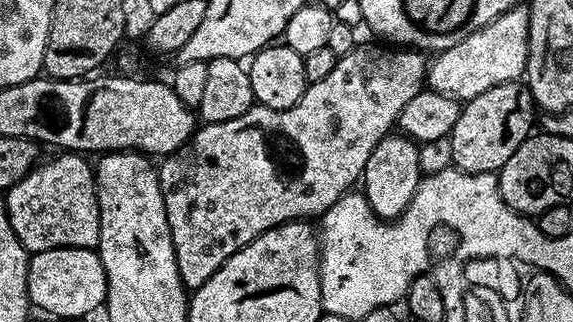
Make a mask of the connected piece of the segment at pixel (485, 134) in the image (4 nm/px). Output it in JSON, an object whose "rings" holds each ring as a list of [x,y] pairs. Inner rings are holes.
{"rings":[[[521,81],[495,85],[495,89],[487,89],[487,93],[479,93],[479,97],[468,100],[461,108],[459,121],[455,121],[455,129],[447,137],[449,151],[453,154],[452,166],[467,173],[500,172],[511,153],[515,153],[534,130],[533,111],[533,94]]]}

